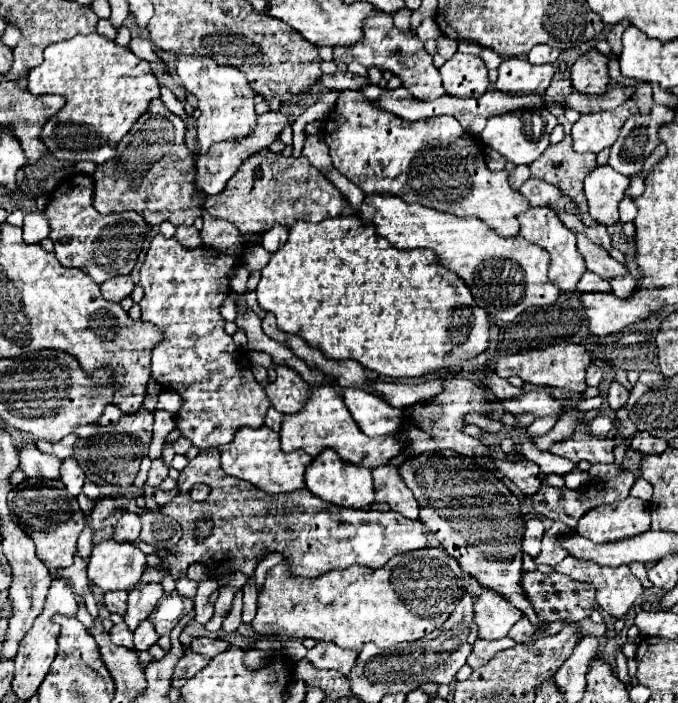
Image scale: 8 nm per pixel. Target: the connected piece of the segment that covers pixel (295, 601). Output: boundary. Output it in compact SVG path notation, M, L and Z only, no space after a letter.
M394 556L380 570L350 566L342 572L328 572L308 580L288 576L288 564L282 562L274 566L266 578L264 590L258 596L258 612L252 620L252 628L262 636L314 638L354 650L360 650L366 642L390 648L400 642L420 640L442 628L454 612L456 606L452 606L452 598L456 598L456 582L448 578L448 610L444 610L444 614L416 614L416 610L404 602L404 594L396 590L396 570L400 570L400 566L404 566L404 558Z

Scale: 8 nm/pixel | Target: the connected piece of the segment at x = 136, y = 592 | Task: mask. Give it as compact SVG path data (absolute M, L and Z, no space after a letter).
M136 586L128 592L128 610L124 614L124 622L132 632L140 626L142 620L150 616L150 612L162 596L162 586Z

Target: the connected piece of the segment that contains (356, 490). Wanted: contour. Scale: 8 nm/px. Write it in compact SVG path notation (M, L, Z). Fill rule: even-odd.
M324 450L316 460L312 460L312 464L306 470L306 488L314 496L318 496L334 506L364 510L374 504L374 482L372 482L370 470L358 468L358 466L348 466L348 464L340 462L340 458L334 450Z

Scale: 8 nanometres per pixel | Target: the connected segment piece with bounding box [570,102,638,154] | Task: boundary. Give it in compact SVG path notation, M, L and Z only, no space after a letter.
M626 102L616 110L604 110L596 114L582 114L580 120L572 126L572 148L576 152L594 152L598 154L604 148L610 148L624 122L636 114L638 108L634 102Z

